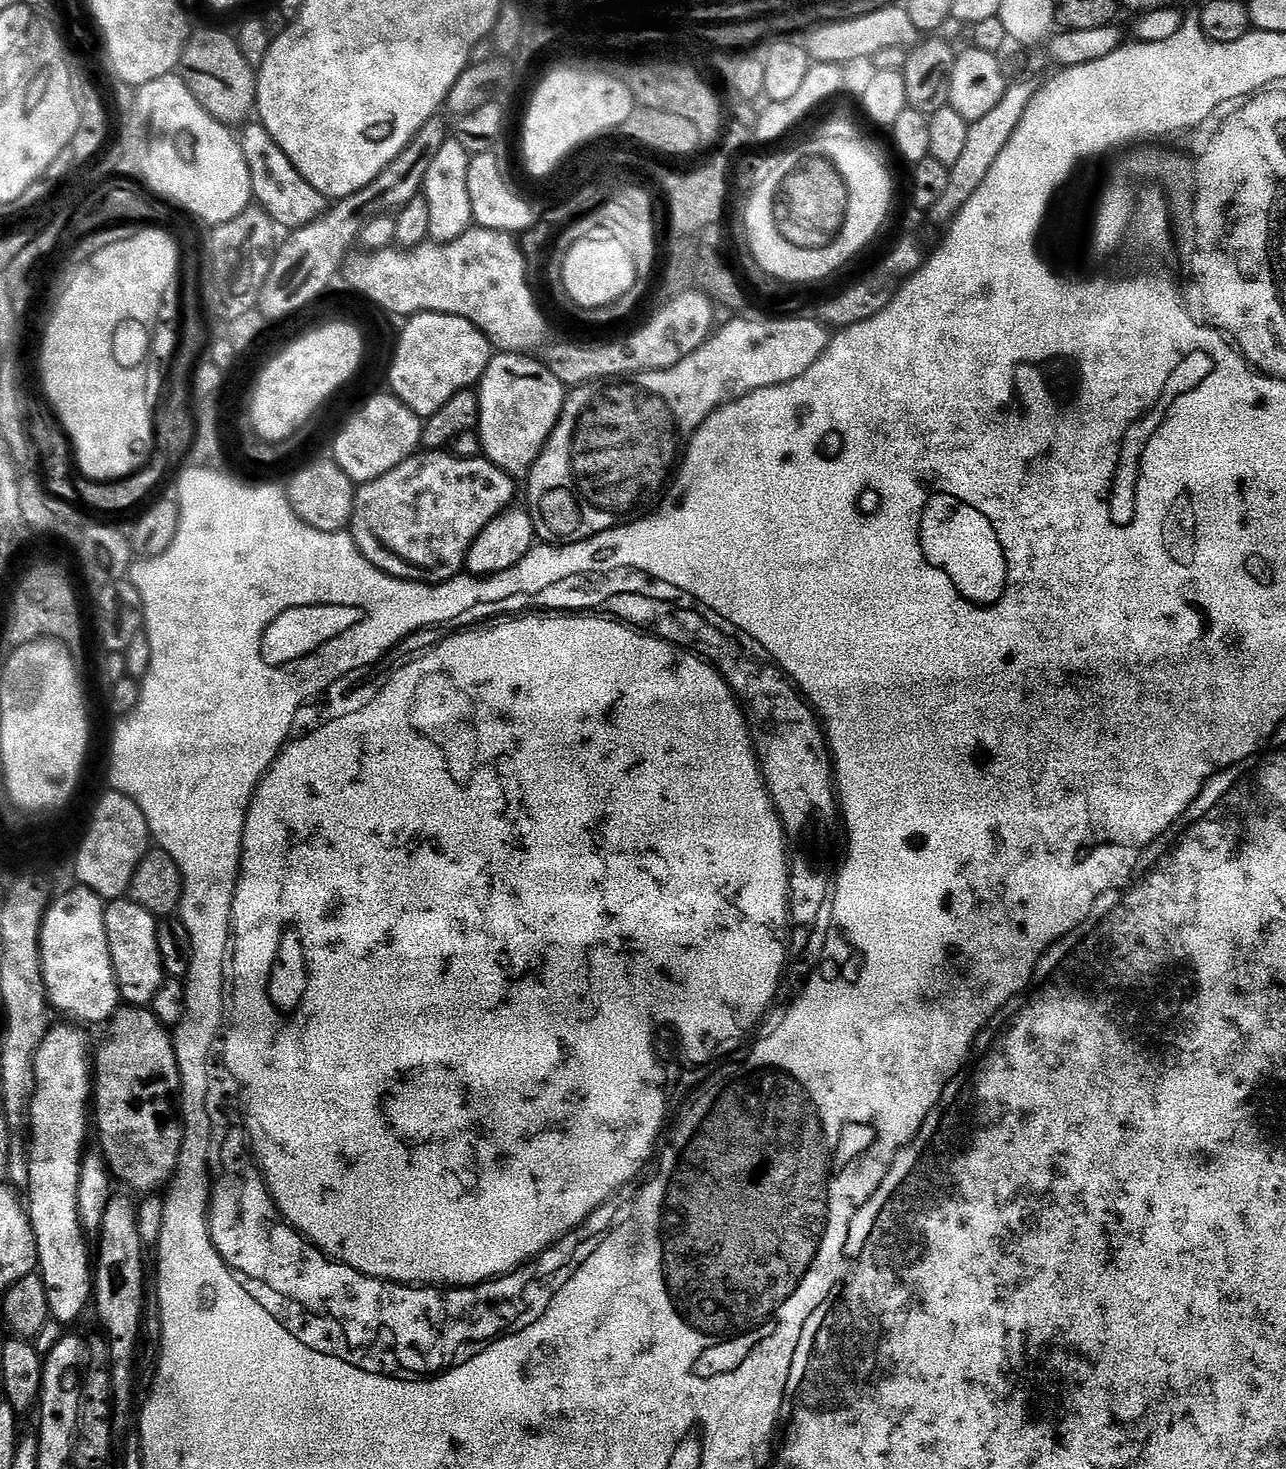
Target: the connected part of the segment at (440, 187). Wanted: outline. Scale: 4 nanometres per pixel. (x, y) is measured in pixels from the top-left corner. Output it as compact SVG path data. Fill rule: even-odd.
M458 138L445 139L442 150L434 154L430 170L426 170L422 195L430 212L429 237L437 244L450 244L473 227L470 210L470 162L472 156Z

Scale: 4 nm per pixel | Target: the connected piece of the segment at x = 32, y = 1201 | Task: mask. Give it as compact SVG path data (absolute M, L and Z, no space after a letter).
M56 1026L49 1027L48 1033L46 1034L46 1038L42 1042L42 1046L38 1050L38 1054L36 1055L36 1093L32 1096L32 1102L30 1105L30 1151L28 1153L28 1186L26 1189L26 1195L28 1195L28 1202L26 1200L26 1213L28 1216L29 1222L32 1224L32 1233L34 1234L34 1238L36 1239L36 1263L38 1265L38 1274L41 1278L44 1279L44 1284L48 1287L46 1290L46 1302L48 1303L48 1314L49 1317L53 1321L56 1320L60 1324L72 1324L75 1322L76 1319L79 1318L80 1315L83 1314L84 1311L89 1311L90 1305L93 1303L94 1300L94 1264L93 1261L90 1259L90 1252L88 1256L88 1252L84 1249L84 1239L86 1239L85 1233L82 1231L80 1227L80 1215L78 1214L78 1178L80 1177L80 1162L81 1159L86 1151L86 1145L84 1145L84 1135L87 1132L90 1132L90 1048L88 1052L88 1040L86 1037L83 1036L81 1029L76 1026L68 1026L72 1028L56 1028Z

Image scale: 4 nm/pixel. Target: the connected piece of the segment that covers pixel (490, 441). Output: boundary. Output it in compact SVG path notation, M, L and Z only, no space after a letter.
M518 352L493 355L478 385L478 437L483 459L513 478L527 477L538 462L552 431L558 426L566 399L566 385L539 360Z

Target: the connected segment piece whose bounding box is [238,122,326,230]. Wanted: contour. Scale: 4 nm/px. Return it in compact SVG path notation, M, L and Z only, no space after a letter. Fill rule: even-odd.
M248 122L239 129L238 139L242 146L242 158L246 158L246 166L250 166L253 201L260 211L271 218L273 225L295 230L306 227L324 215L326 197L314 190L314 186L310 186L310 182L306 182L298 170L294 170L290 158L286 158L274 138L270 138L270 130L266 130L259 122Z

